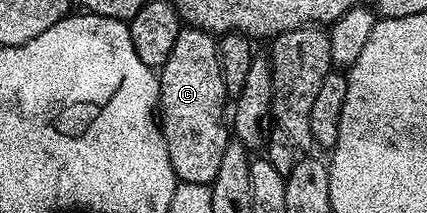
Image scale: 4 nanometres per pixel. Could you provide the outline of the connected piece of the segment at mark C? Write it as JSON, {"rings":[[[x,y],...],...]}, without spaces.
{"rings":[[[182,26],[171,49],[171,57],[159,68],[161,101],[159,122],[167,141],[167,153],[182,183],[212,184],[219,173],[223,149],[231,142],[227,126],[227,96],[223,85],[221,57],[217,54],[217,39],[197,27]]]}

